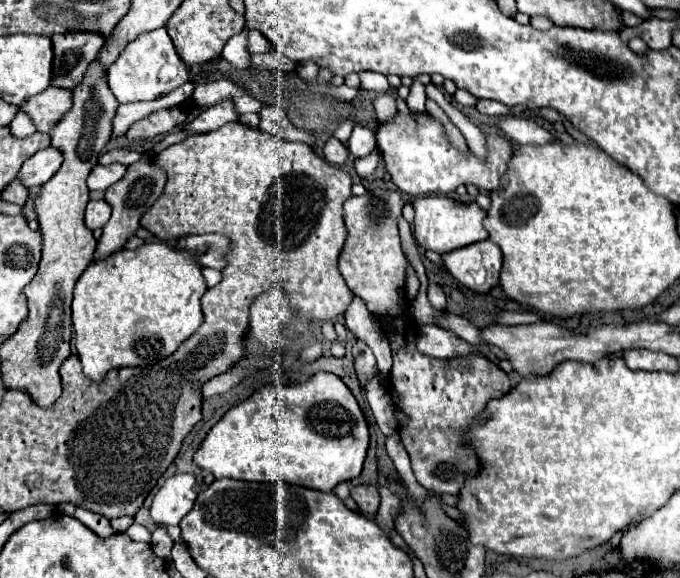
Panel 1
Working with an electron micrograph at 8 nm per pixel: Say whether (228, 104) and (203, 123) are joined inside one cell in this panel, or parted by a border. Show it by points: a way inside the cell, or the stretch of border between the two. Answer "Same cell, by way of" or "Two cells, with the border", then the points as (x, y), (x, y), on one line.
Same cell, by way of (225, 114), (204, 125)

